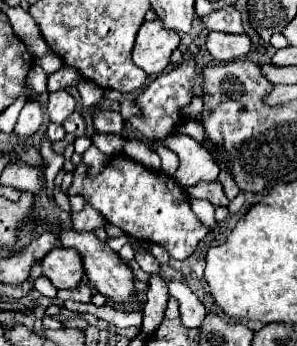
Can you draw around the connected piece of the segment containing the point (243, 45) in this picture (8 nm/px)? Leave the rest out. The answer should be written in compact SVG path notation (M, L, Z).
M209 32L205 42L209 54L219 62L231 62L243 58L251 50L251 40L247 34L223 34L223 32Z

